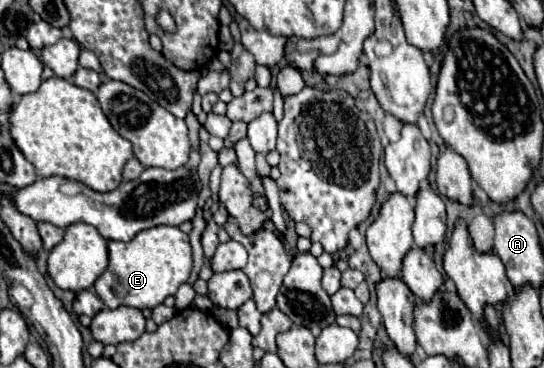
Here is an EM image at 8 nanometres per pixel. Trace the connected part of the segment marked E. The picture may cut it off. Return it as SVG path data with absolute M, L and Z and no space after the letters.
M158 225L146 231L140 231L132 241L110 241L108 243L108 269L96 279L94 289L98 297L110 307L120 305L136 309L154 309L168 295L174 295L182 283L188 281L192 271L192 247L188 235L178 227Z

